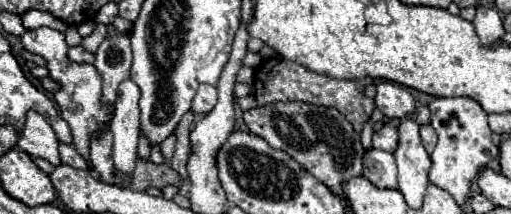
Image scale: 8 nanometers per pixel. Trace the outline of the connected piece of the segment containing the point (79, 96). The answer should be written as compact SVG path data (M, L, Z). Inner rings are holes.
M39 27L39 29L31 29L21 37L21 43L27 51L43 57L47 61L47 69L49 69L49 77L53 81L57 81L61 87L53 93L53 99L61 111L61 117L69 123L71 133L73 133L73 147L75 151L89 163L89 169L93 169L91 161L89 161L89 145L95 137L99 137L101 129L105 125L111 123L113 119L113 103L105 103L103 97L103 79L101 73L89 65L89 63L73 63L67 57L69 45L65 43L65 35L49 29L49 27Z

